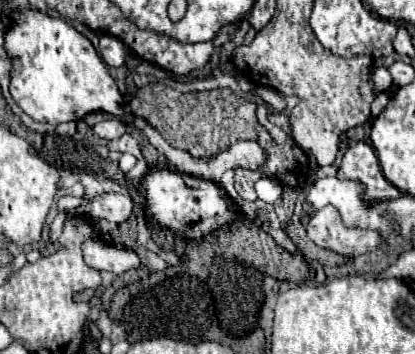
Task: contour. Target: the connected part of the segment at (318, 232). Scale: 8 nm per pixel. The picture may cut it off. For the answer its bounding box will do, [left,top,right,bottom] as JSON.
[306,205,382,257]

